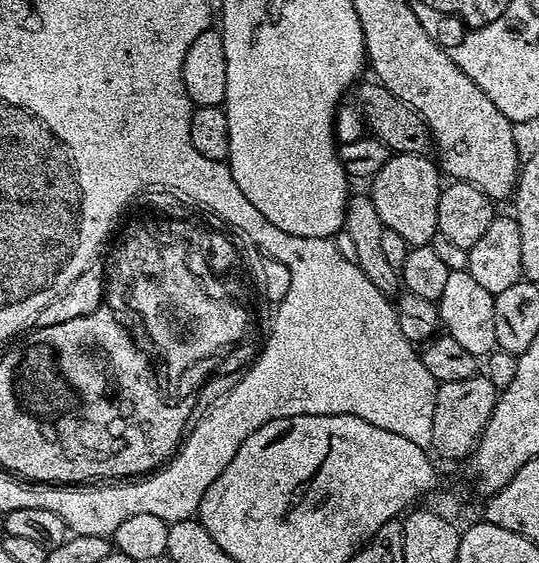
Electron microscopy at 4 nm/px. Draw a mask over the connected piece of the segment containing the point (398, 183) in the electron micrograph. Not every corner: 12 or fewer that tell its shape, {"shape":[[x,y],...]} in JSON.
{"shape":[[390,155],[371,181],[381,223],[411,246],[438,235],[443,176]]}

